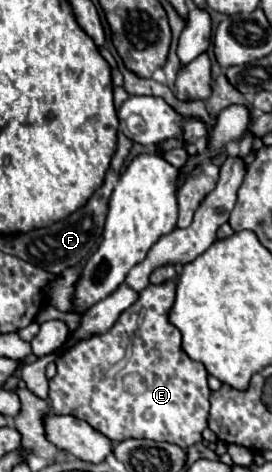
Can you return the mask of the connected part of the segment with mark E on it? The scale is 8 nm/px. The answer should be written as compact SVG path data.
M167 280L163 284L149 284L141 290L137 302L125 308L117 322L105 334L93 334L91 338L79 340L69 350L57 358L57 376L49 382L49 400L55 414L71 414L85 420L97 432L105 434L113 442L125 438L147 438L147 440L167 440L181 448L189 448L201 442L201 432L207 428L209 416L209 386L207 370L201 362L191 360L181 348L179 330L169 324L167 314L175 300L175 282Z

